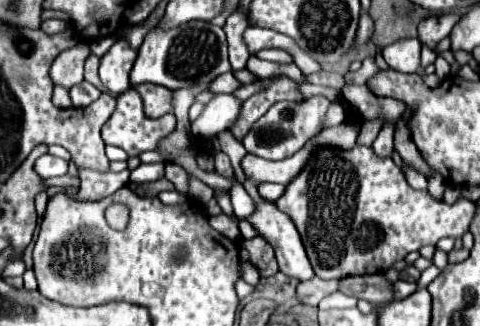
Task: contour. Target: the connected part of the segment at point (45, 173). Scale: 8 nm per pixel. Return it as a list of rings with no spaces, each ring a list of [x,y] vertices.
[[[42,155],[36,165],[34,165],[36,173],[42,177],[42,179],[48,179],[48,177],[56,177],[56,175],[64,175],[68,171],[68,161],[60,159],[60,157],[52,157],[52,155]]]

